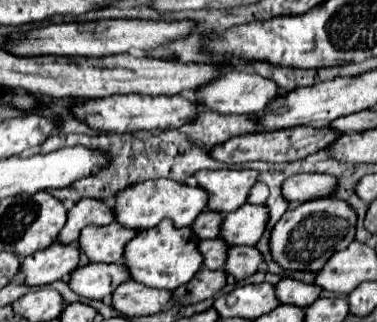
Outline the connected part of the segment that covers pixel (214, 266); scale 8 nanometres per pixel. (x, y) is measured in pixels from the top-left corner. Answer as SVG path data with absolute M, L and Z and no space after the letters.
M201 240L201 254L205 256L205 266L209 270L221 270L227 262L229 244L225 240Z

